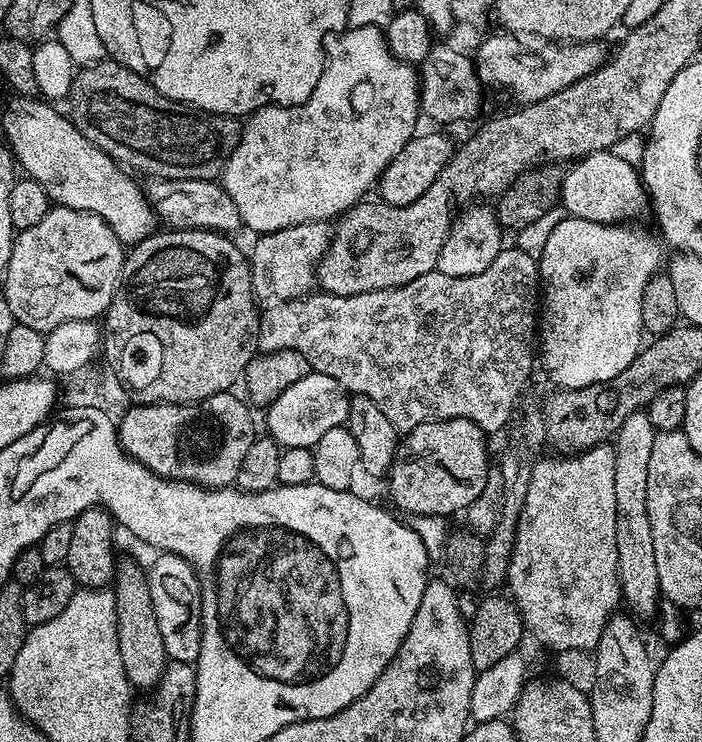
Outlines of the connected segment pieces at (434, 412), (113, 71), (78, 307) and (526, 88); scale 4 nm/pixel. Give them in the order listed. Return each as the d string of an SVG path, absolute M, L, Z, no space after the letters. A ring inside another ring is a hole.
M504 246L500 249L500 253L494 258L494 262L487 266L486 270L483 270L480 274L473 274L469 277L450 277L447 274L442 274L438 271L431 272L430 274L422 274L422 278L414 278L414 282L406 282L406 286L398 286L397 288L391 288L390 290L370 290L366 294L350 294L349 296L335 296L329 292L323 290L313 291L307 296L301 296L298 300L291 300L285 304L273 304L263 309L262 315L259 317L256 325L256 343L255 347L260 352L273 352L274 350L298 350L298 354L302 354L302 358L306 358L309 369L313 373L321 372L322 374L329 375L330 378L334 378L334 381L340 383L344 387L345 391L352 396L365 396L370 398L370 402L374 402L378 406L378 410L382 410L382 414L386 414L386 418L390 418L390 422L395 426L397 433L403 434L414 430L418 425L425 424L431 420L453 420L454 418L466 418L467 420L473 420L479 428L481 428L485 434L493 434L492 432L500 432L504 427L509 427L508 419L512 416L512 407L516 404L516 399L520 396L520 391L524 388L524 383L528 380L528 375L532 372L532 356L534 360L534 349L538 344L538 313L542 308L542 285L540 282L540 265L537 257L526 254L519 246Z
M103 58L95 64L81 67L75 73L70 93L72 112L70 119L78 131L86 134L94 146L98 146L117 164L133 173L145 172L145 177L158 180L216 180L221 175L240 141L242 124L237 117L213 112L200 112L181 100L166 98L146 78L134 74L125 64Z
M49 207L46 218L35 226L21 228L15 233L12 253L7 268L3 269L4 288L2 294L10 305L17 324L30 326L46 334L54 326L71 320L96 320L108 311L116 293L120 275L124 269L125 245L106 226L98 214L90 214L73 208Z
M496 30L476 48L476 76L481 85L505 88L514 99L520 100L516 102L521 105L533 104L550 98L550 94L558 94L558 90L566 90L566 86L574 86L574 82L603 66L610 55L609 49L604 49L596 41L599 39L585 40L588 40L585 44L557 42L536 34Z

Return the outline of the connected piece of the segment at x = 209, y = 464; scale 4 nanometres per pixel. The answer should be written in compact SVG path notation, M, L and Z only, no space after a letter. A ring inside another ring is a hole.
M231 391L219 392L205 400L199 400L196 404L138 404L133 403L132 409L118 420L118 439L120 445L124 447L124 453L137 460L142 466L146 466L156 476L165 476L167 480L185 480L188 484L199 484L202 488L227 488L235 485L238 466L242 466L242 458L246 458L246 450L250 450L254 439L252 432L252 416L249 405L243 399L232 396Z

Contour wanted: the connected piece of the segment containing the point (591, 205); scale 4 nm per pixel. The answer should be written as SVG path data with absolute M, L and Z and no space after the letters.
M615 151L591 152L589 156L581 156L571 165L572 169L564 172L564 180L560 183L560 204L565 213L574 218L582 218L586 222L598 222L599 224L619 224L632 222L643 208L647 209L650 197L645 189L641 173L628 160L615 156Z

